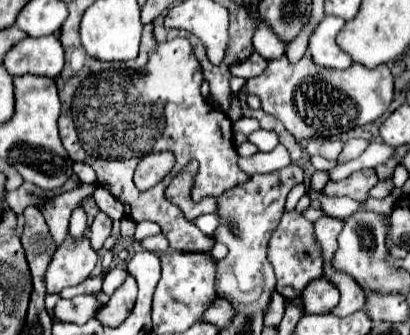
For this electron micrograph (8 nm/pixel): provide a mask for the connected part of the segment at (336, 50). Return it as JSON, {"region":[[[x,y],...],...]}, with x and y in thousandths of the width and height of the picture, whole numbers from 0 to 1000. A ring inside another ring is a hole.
{"region":[[[793,48],[783,72],[754,113],[754,155],[768,191],[798,203],[851,203],[861,191],[856,167],[846,167],[817,125],[827,90],[841,78],[841,60],[817,48]]]}

